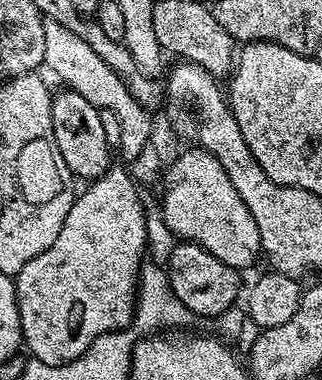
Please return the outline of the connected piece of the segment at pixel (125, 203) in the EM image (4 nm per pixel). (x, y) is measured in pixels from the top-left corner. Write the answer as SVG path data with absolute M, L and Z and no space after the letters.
M111 170L103 174L100 179L93 181L87 188L90 189L83 196L81 193L75 199L72 210L68 210L68 218L64 218L64 226L60 230L60 234L56 234L56 242L52 242L52 246L48 246L48 250L44 250L44 254L36 254L36 258L32 258L32 262L25 264L16 273L22 339L25 347L27 349L30 347L29 355L45 364L67 364L69 360L75 360L80 354L84 354L84 350L88 350L88 346L92 346L92 342L96 342L96 338L100 338L100 334L117 332L118 329L125 328L134 318L136 297L140 291L140 269L144 263L142 255L146 252L146 212L142 209L141 198L138 197L139 185L135 183L129 171Z

